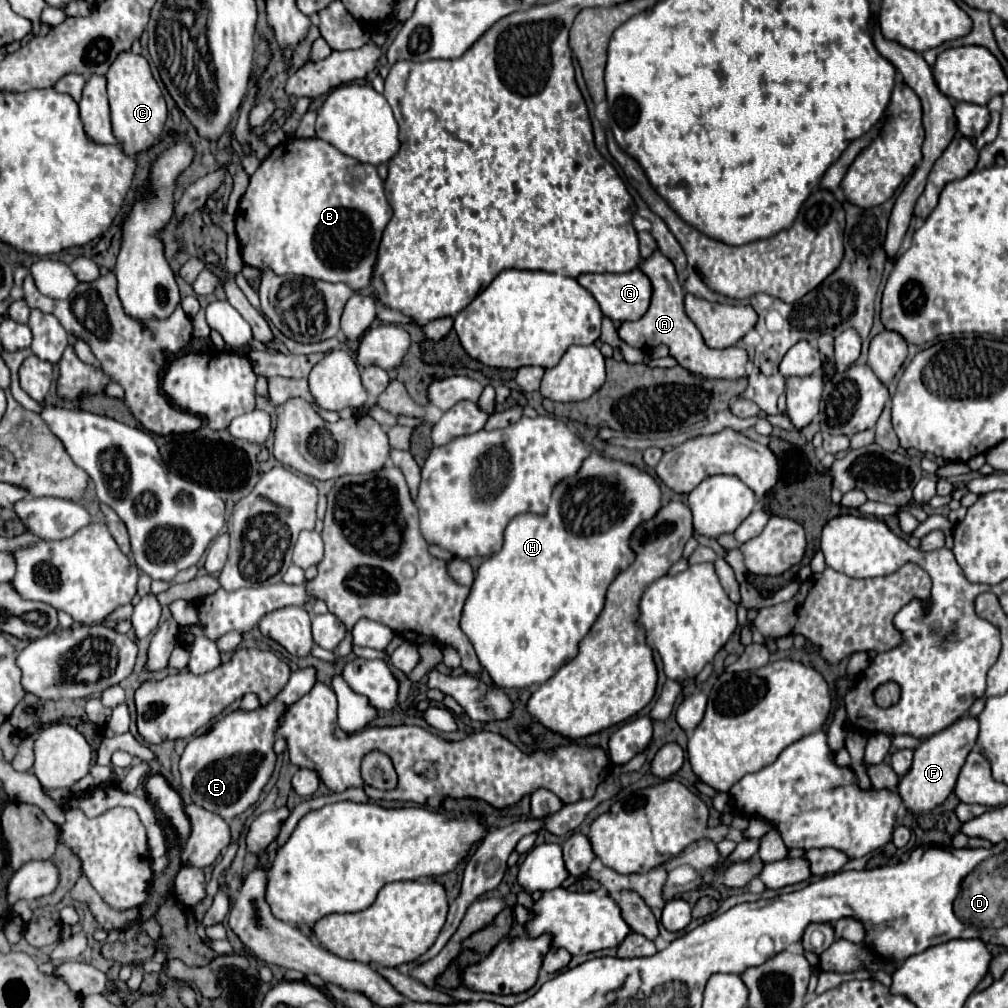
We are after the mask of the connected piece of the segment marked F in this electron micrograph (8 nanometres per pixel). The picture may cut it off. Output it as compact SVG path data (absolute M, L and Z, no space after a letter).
M962 717L956 723L952 723L950 727L942 729L940 733L924 739L916 747L914 763L912 763L910 771L904 777L900 777L900 781L896 785L896 793L900 795L900 799L908 811L928 813L936 805L942 805L946 801L946 797L952 793L952 789L956 785L962 763L966 761L968 753L976 745L976 737L978 737L978 721L974 717Z

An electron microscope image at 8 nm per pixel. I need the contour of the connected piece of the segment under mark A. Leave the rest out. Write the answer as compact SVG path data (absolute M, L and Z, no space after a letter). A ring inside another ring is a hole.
M654 251L638 267L646 273L646 277L652 283L652 301L650 301L648 311L638 321L620 325L620 329L618 329L620 339L636 349L650 349L654 345L666 345L670 349L670 357L674 357L678 361L678 365L682 365L690 373L698 373L706 379L744 377L746 361L748 361L746 351L740 347L726 347L726 349L706 347L700 331L684 313L684 293L682 293L682 287L678 283L678 277L676 277L676 271L674 271L674 265L670 263L670 259L666 259L660 251Z

